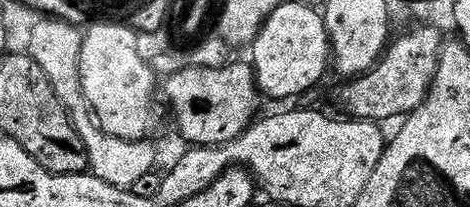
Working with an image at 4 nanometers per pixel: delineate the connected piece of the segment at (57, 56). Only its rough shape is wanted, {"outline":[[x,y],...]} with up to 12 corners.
{"outline":[[56,17],[31,30],[31,55],[65,105],[88,169],[115,188],[154,173],[152,141],[111,136],[79,76],[82,31]]}

